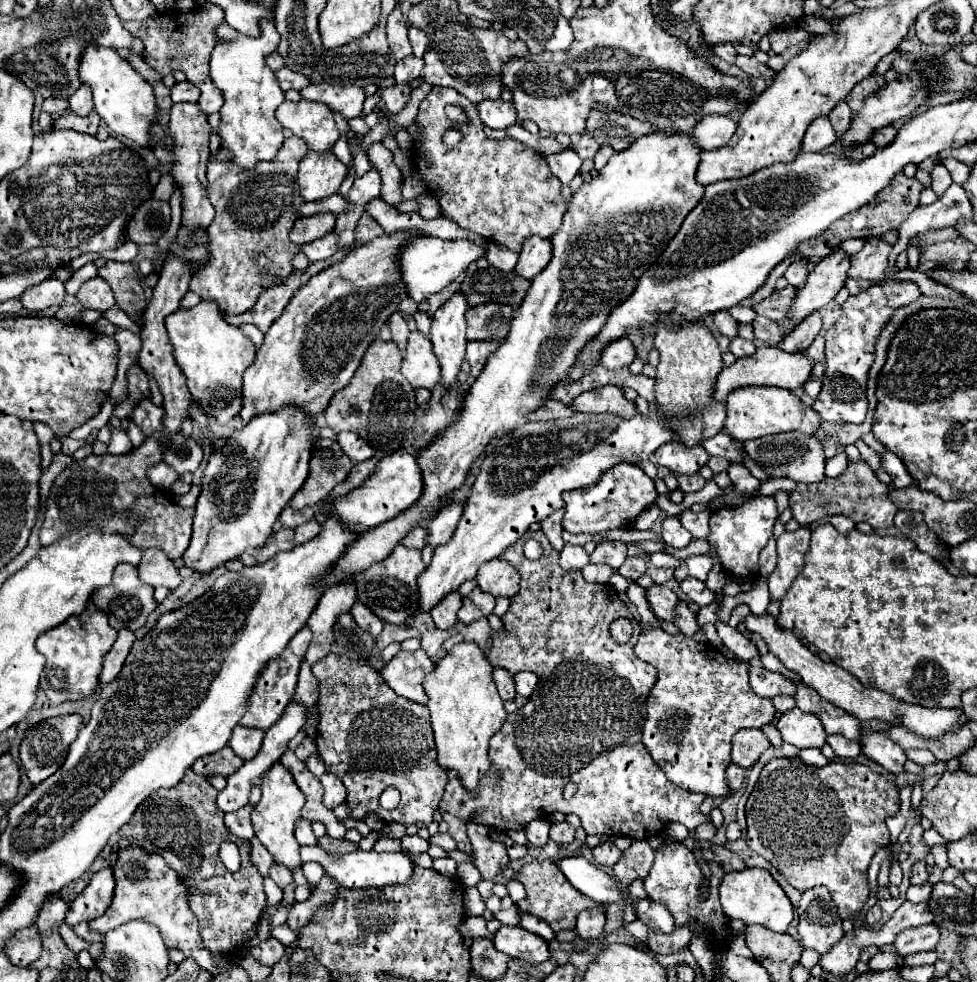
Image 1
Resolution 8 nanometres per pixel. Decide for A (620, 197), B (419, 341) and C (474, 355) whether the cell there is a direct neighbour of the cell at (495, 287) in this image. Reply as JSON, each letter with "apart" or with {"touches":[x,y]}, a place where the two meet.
{"A":{"touches":[524,296]},"B":"apart","C":"apart"}

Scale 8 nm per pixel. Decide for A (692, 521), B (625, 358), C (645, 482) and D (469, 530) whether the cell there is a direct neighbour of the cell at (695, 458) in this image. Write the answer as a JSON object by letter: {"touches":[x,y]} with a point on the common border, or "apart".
{"A":"apart","B":"apart","C":"apart","D":{"touches":[663,444]}}

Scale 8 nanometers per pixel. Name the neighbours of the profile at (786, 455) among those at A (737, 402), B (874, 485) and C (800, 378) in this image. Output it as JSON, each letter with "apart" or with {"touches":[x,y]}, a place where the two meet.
{"A":{"touches":[780,432]},"B":{"touches":[811,483]},"C":"apart"}

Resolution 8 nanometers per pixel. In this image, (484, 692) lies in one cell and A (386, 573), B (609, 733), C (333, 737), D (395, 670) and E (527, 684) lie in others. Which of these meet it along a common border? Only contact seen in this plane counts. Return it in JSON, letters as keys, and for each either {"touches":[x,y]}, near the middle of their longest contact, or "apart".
{"A":"apart","B":{"touches":[488,759]},"C":{"touches":[435,741]},"D":{"touches":[423,685]},"E":"apart"}

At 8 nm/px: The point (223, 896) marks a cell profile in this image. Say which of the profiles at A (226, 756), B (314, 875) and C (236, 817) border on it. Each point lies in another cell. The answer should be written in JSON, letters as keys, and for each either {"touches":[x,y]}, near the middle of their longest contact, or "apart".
{"A":{"touches":[199,772]},"B":"apart","C":{"touches":[232,832]}}

